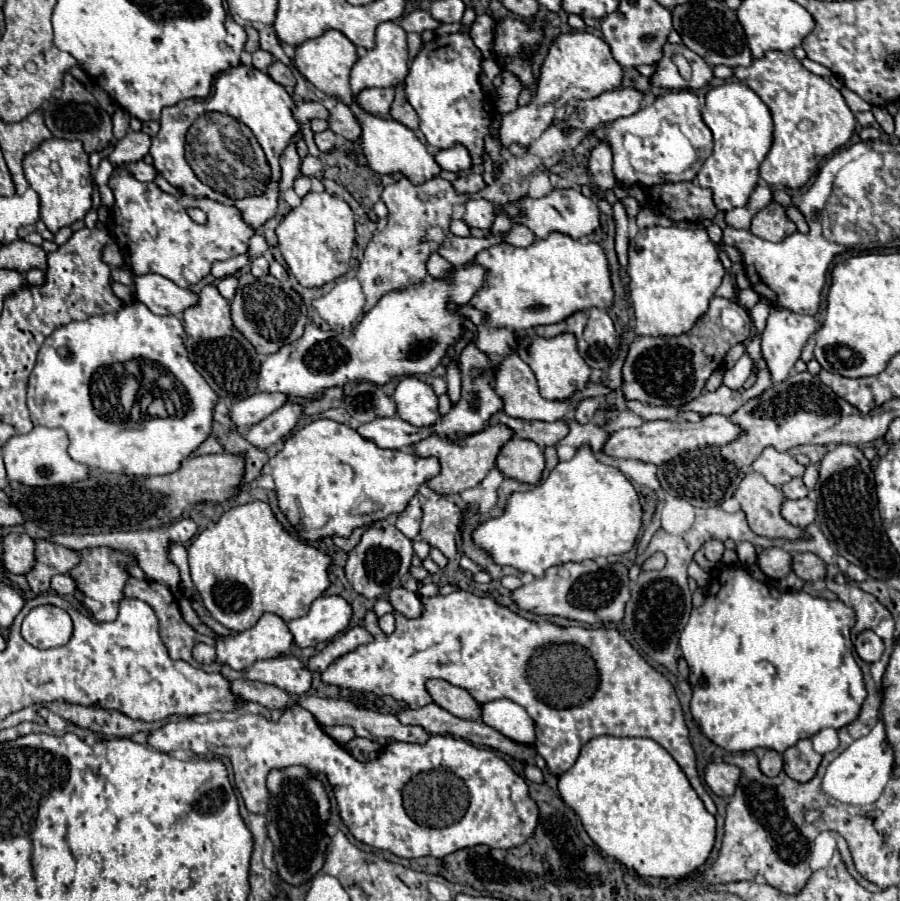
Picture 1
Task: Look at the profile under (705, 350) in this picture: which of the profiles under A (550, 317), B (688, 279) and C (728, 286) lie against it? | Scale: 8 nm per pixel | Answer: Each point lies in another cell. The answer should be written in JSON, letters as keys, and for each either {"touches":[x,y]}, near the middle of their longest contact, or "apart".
{"A":"apart","B":{"touches":[680,333]},"C":{"touches":[722,297]}}

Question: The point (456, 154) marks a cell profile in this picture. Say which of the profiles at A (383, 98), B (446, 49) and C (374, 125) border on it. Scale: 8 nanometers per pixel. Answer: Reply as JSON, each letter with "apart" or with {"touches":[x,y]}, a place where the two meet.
{"A":"apart","B":{"touches":[463,147]},"C":{"touches":[437,162]}}

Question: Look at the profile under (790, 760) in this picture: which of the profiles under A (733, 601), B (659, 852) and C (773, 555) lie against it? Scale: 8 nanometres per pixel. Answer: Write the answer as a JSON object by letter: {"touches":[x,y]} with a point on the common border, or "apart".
{"A":{"touches":[795,742]},"B":"apart","C":"apart"}

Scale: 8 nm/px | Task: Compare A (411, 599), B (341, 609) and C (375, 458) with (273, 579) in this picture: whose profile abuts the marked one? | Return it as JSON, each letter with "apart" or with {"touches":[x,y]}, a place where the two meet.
{"A":"apart","B":{"touches":[307,608]},"C":{"touches":[304,540]}}

